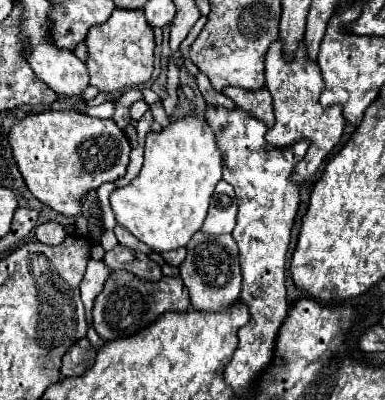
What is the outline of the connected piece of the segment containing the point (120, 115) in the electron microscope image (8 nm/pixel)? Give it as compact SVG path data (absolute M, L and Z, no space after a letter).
M127 89L119 99L115 99L115 115L113 115L113 121L119 129L125 129L129 125L129 107L139 101L143 95L139 89Z

